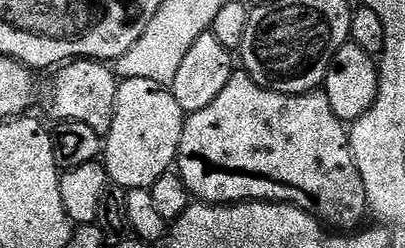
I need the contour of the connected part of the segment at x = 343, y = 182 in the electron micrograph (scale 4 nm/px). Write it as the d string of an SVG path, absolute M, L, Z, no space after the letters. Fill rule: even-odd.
M236 72L228 80L224 92L208 104L208 108L200 108L200 112L187 117L182 135L180 136L180 148L176 159L176 173L184 180L184 184L190 190L191 195L197 201L211 204L233 204L235 202L286 202L289 206L299 206L301 210L309 210L319 222L338 232L354 232L363 225L362 217L367 217L366 193L364 192L364 180L360 180L360 172L356 168L356 160L352 156L350 147L350 135L347 123L338 119L336 112L332 112L332 104L328 104L325 93L311 92L309 94L281 94L275 90L269 90L266 86L256 84L249 74Z

